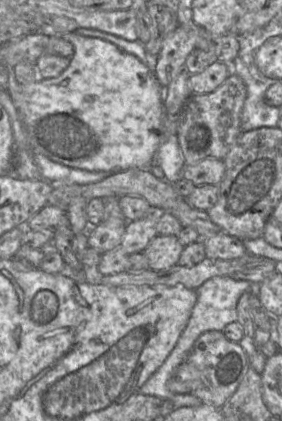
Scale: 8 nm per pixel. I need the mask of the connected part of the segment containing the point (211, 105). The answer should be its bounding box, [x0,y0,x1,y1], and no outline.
[175,74,246,165]

